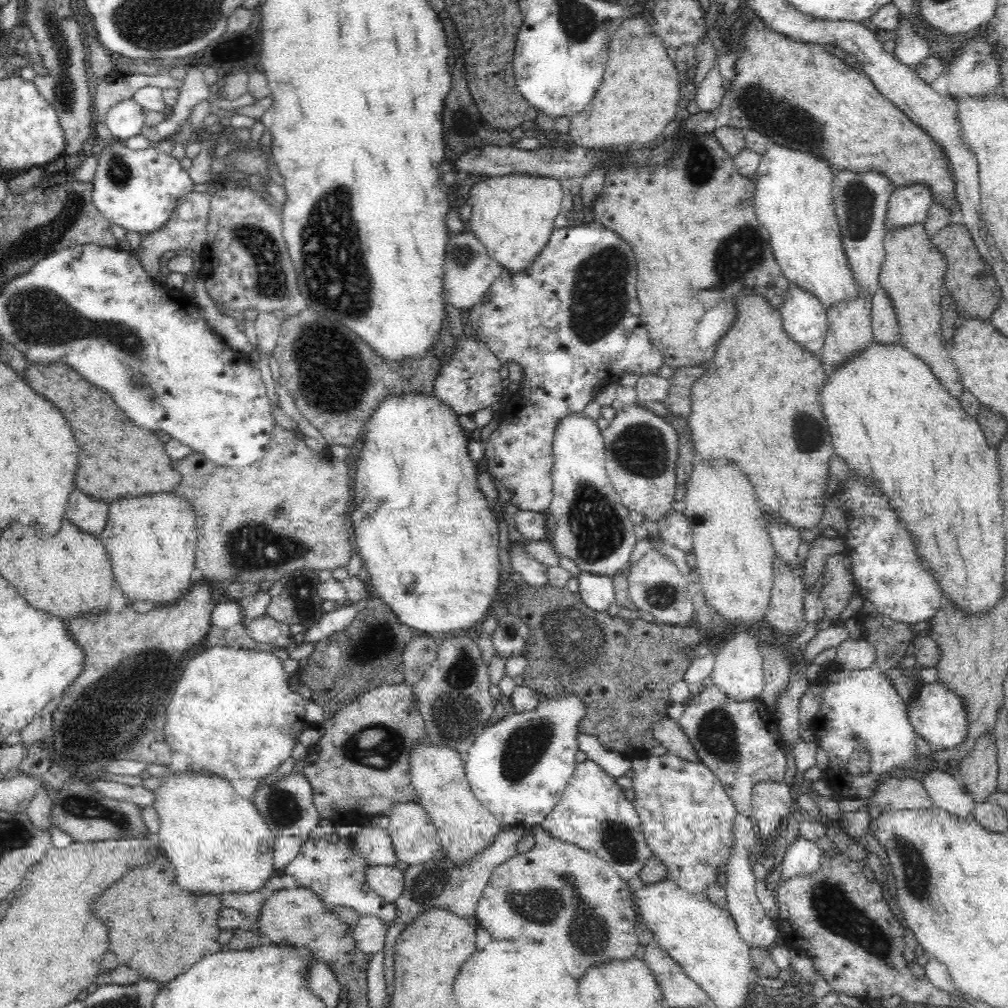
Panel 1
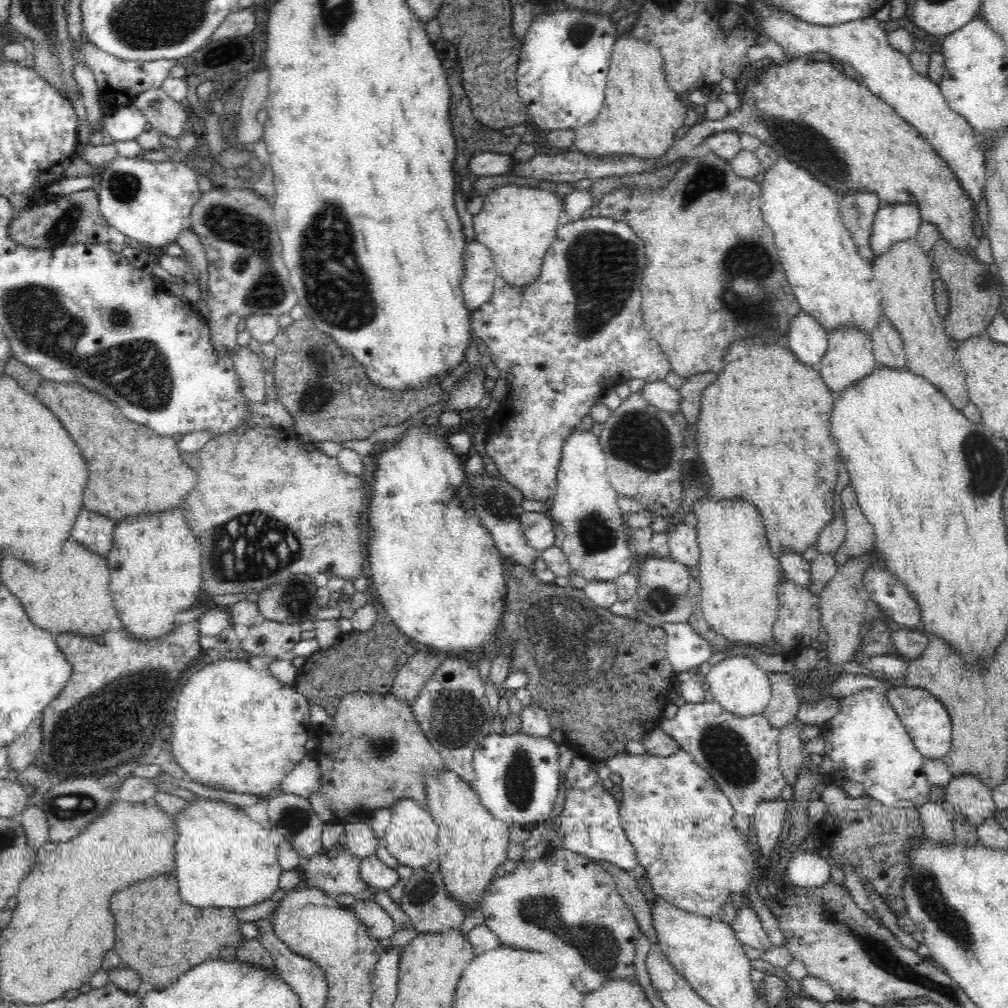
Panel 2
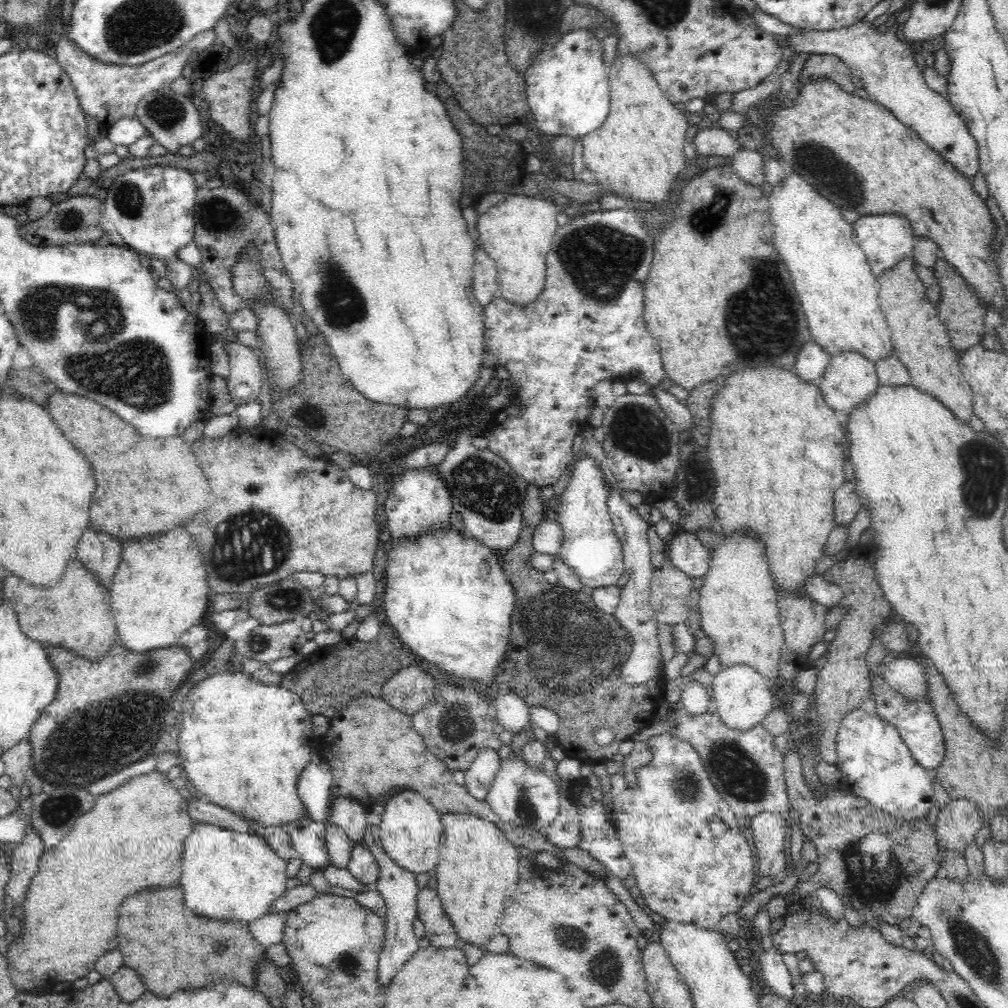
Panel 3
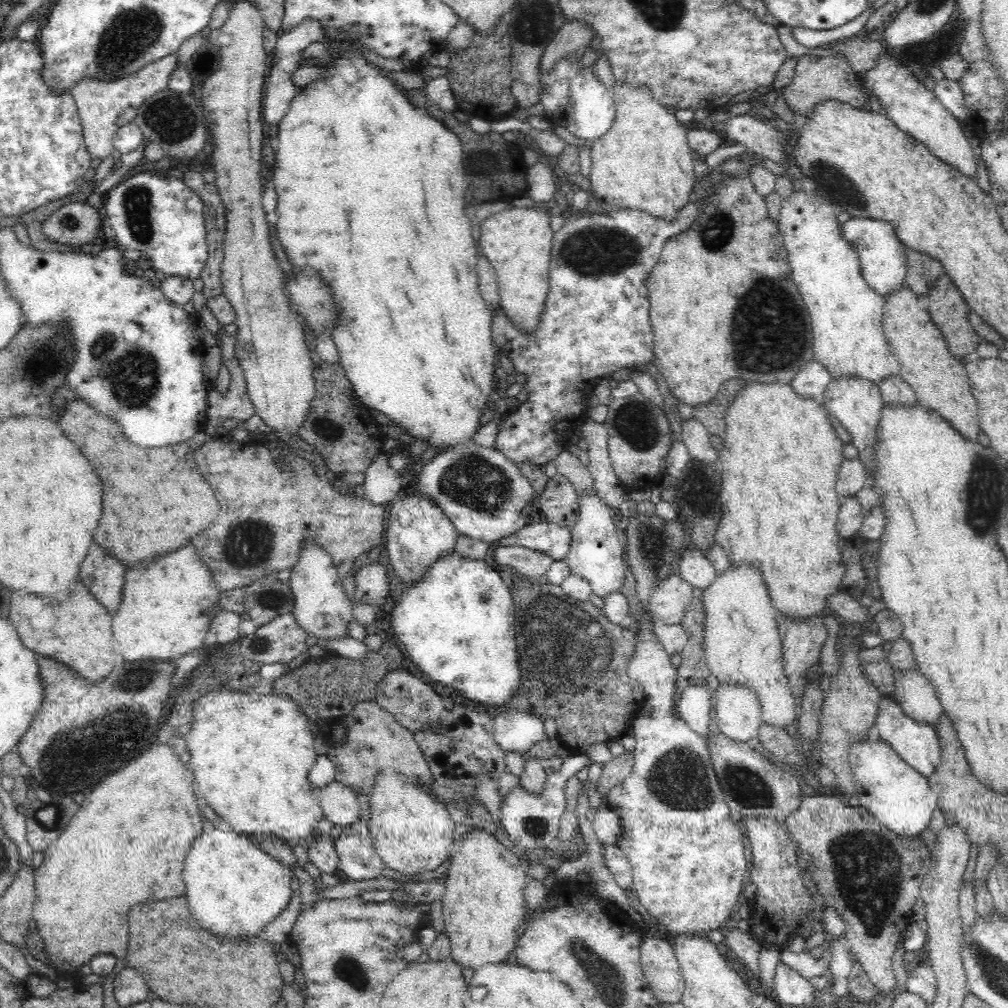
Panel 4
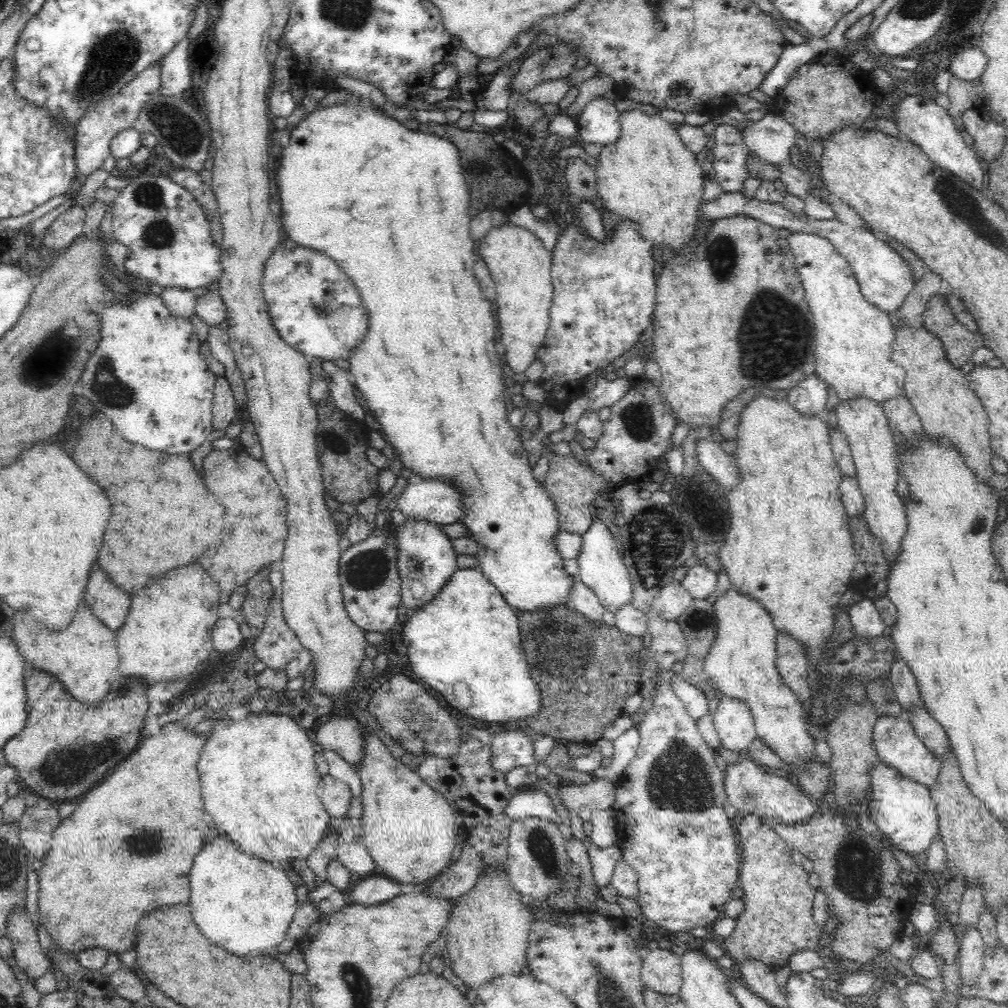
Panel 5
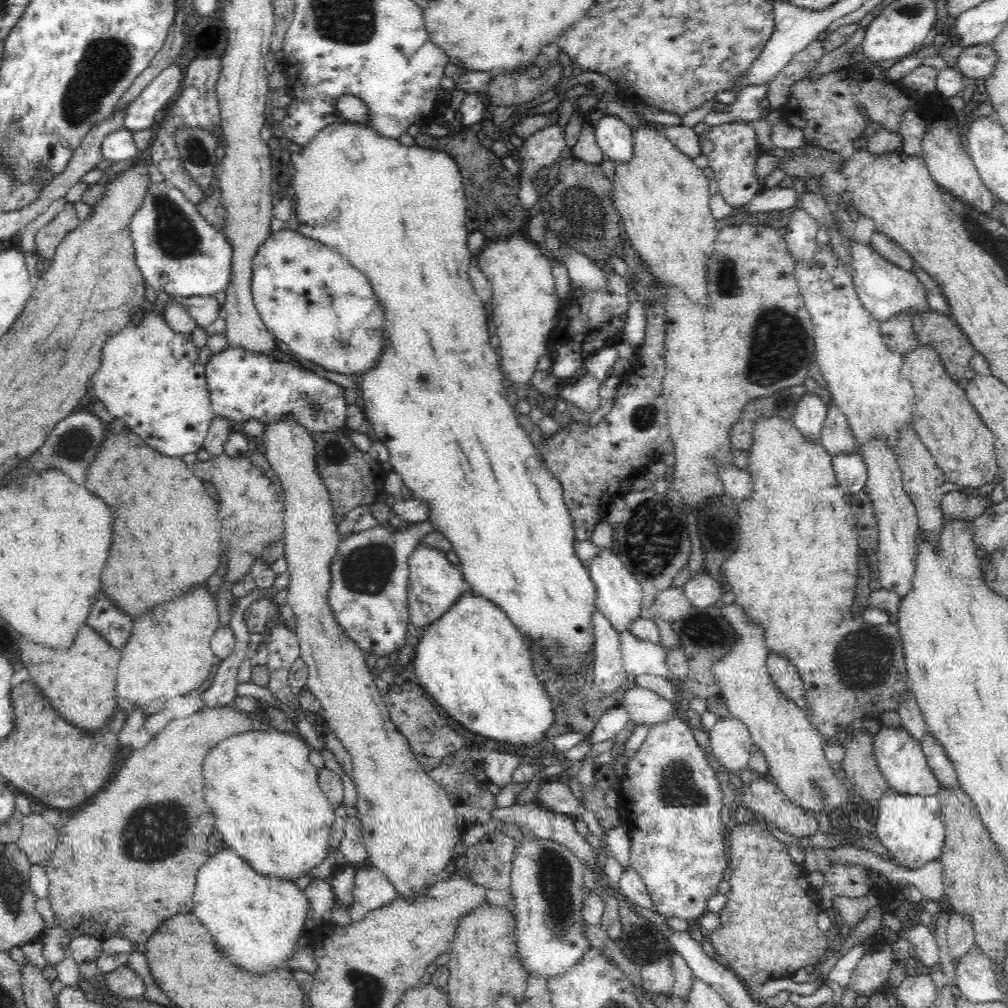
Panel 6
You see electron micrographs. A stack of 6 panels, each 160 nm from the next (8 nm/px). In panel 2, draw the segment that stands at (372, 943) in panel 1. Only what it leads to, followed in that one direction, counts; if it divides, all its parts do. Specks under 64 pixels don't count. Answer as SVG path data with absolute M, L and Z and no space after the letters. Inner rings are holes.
M373 899L358 900L351 908L372 938L382 941L394 934L395 922Z

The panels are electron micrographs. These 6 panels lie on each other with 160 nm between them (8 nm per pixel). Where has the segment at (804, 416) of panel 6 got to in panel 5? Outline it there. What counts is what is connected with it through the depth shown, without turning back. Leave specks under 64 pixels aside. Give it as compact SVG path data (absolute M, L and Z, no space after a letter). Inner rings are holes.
M815 374L790 389L786 398L790 405L803 416L824 417L828 402L827 385Z

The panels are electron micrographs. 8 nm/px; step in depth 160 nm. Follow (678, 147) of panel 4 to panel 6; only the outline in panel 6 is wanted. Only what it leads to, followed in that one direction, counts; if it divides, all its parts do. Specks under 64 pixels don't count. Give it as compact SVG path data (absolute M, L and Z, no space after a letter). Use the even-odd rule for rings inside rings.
M643 123L633 128L634 154L631 161L616 165L616 176L612 182L615 209L624 222L626 236L638 254L642 265L654 276L658 284L668 288L680 289L688 300L709 307L711 298L707 289L707 260L713 250L718 236L717 221L710 210L710 191L708 182L710 173L694 164L689 156L679 152L664 133L660 133L657 125Z

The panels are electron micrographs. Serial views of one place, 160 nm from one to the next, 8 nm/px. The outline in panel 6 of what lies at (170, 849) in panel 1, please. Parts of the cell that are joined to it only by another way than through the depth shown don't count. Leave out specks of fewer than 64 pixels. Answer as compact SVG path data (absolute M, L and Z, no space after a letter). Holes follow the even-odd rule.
M226 848L208 857L208 862L200 868L195 882L191 913L210 930L222 954L230 962L234 962L234 966L248 973L258 970L260 974L274 974L278 970L290 971L288 969L289 958L293 957L298 941L302 936L307 935L304 923L308 911L309 903L305 892L300 890L296 884L292 881L278 879L278 877L259 874L232 849Z

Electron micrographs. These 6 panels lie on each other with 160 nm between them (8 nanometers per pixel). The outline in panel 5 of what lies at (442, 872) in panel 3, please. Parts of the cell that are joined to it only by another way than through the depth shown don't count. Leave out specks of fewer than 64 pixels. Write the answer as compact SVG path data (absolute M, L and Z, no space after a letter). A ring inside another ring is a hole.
M501 870L488 872L486 876L482 876L473 889L458 899L456 908L449 916L445 936L447 937L447 952L452 973L462 980L468 989L478 992L480 987L494 978L522 975L522 969L528 966L526 955L529 932L534 921L532 913L524 904L525 898L513 890L507 872L501 872Z

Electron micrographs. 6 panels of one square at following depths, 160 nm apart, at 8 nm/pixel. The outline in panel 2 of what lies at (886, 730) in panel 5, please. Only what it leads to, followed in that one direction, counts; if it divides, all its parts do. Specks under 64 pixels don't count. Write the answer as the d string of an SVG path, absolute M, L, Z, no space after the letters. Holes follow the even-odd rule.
M914 686L888 688L881 692L886 695L886 701L898 715L922 758L936 760L945 757L951 748L952 727L944 705L932 693Z

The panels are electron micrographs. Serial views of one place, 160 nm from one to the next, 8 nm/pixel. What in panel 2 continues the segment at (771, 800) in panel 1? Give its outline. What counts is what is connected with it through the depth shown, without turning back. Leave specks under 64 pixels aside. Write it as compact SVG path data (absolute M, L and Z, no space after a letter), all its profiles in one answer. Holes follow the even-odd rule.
M780 798L775 801L761 802L751 818L752 829L760 849L760 854L770 859L770 854L776 848L781 833L783 832L786 803Z

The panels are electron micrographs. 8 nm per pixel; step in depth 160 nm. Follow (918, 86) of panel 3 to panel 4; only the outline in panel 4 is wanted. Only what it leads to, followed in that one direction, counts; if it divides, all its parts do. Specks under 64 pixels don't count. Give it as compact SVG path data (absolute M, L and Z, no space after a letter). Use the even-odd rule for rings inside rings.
M882 52L878 65L863 74L863 88L870 90L874 96L878 96L884 114L898 127L898 130L909 134L918 142L924 143L933 156L953 166L964 176L976 177L976 153L973 152L964 136L958 119L949 110L946 110L935 92L927 90L912 75L910 69L900 65L898 60Z

